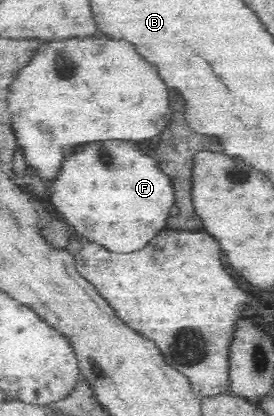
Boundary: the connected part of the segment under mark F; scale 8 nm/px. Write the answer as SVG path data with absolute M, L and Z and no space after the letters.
M106 140L106 142L90 142L78 146L72 154L68 154L62 160L60 172L52 180L47 200L52 202L52 206L66 224L76 228L76 234L84 236L89 242L100 244L110 252L122 254L144 248L148 240L152 240L152 236L156 236L156 232L164 228L168 218L168 208L172 208L172 194L173 188L168 176L164 176L150 154L145 150L138 150L134 142Z

